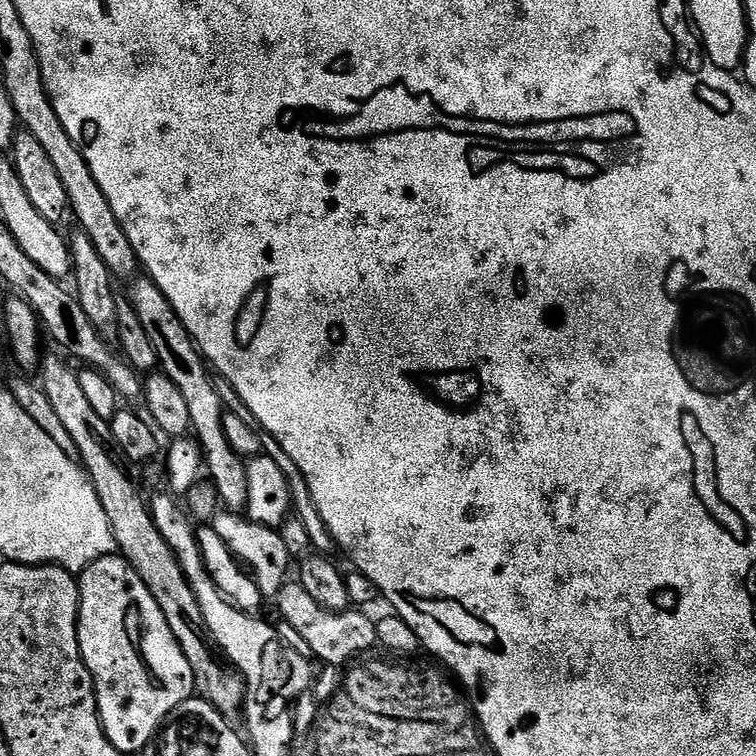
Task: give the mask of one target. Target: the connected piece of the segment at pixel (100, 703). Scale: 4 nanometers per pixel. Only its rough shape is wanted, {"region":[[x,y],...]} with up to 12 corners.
{"region":[[119,554],[79,573],[80,658],[100,725],[140,752],[196,692]]}

